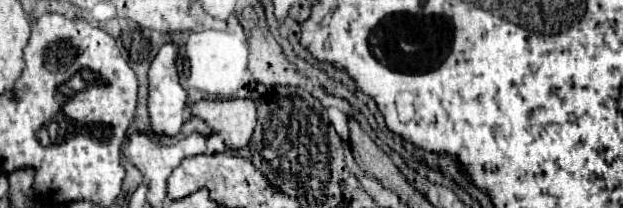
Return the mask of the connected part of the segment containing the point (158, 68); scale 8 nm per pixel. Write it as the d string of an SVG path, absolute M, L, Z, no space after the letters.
M165 44L151 68L149 68L149 98L147 98L147 104L149 104L149 120L151 120L151 130L153 134L157 136L175 136L181 126L183 126L183 112L185 112L185 102L187 102L187 92L183 90L181 82L179 82L179 74L177 74L177 68L175 68L175 56L177 56L177 50L179 46L177 44Z

